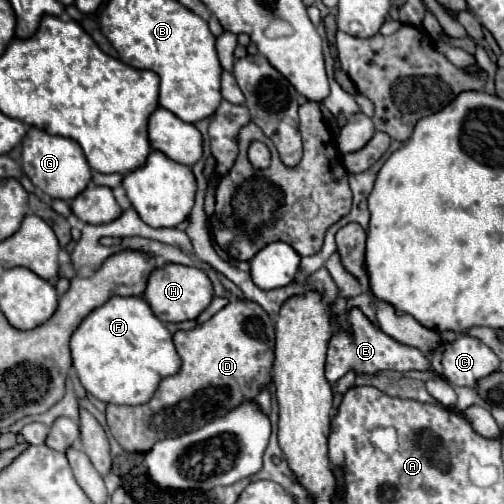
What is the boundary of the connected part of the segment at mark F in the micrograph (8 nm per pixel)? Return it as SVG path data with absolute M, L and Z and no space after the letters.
M113 296L95 308L73 332L71 356L83 388L111 404L145 404L161 378L175 374L181 366L171 332L139 296Z

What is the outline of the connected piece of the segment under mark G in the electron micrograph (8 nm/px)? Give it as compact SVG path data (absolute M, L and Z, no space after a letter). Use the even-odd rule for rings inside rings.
M29 128L29 132L23 138L23 154L21 154L23 170L29 176L29 180L41 188L51 198L59 200L73 200L79 196L87 184L91 182L91 168L85 160L85 154L81 146L65 136L51 136L39 128Z

